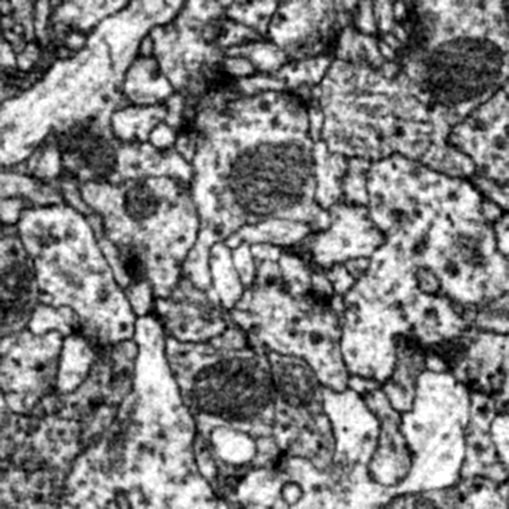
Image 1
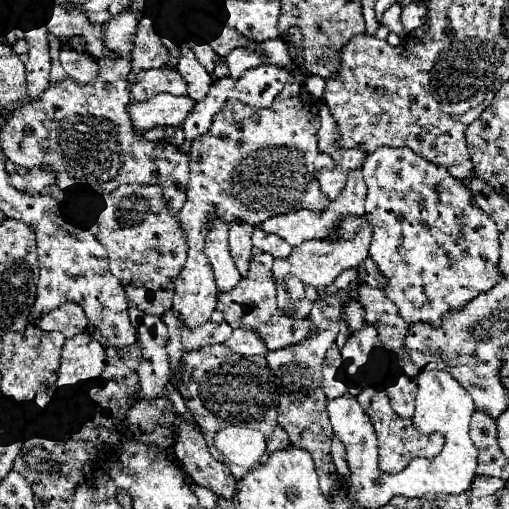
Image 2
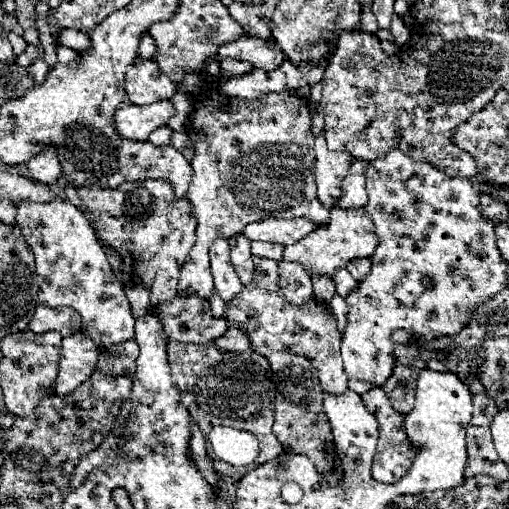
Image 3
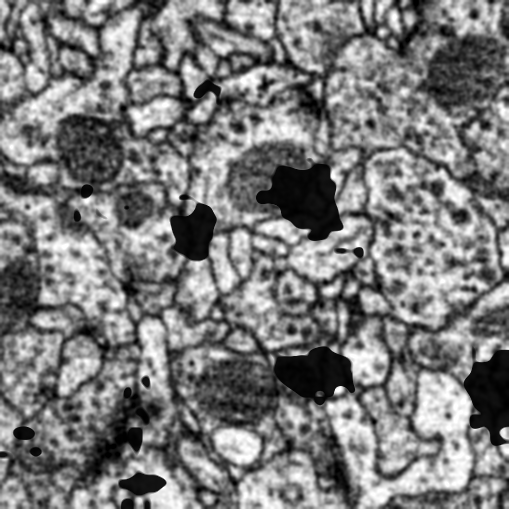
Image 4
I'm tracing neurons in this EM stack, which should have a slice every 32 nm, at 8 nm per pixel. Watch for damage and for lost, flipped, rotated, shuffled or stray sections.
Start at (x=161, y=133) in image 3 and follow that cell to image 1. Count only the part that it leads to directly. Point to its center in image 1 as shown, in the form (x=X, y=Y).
(x=164, y=137)

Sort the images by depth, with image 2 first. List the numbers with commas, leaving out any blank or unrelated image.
2, 4, 3, 1

